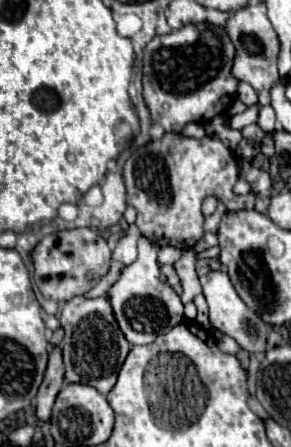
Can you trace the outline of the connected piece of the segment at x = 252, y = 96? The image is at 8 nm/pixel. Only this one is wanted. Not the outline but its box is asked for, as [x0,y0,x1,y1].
[237,82,257,104]

